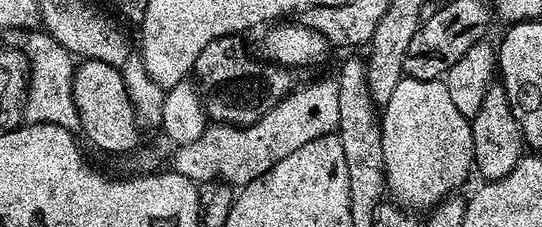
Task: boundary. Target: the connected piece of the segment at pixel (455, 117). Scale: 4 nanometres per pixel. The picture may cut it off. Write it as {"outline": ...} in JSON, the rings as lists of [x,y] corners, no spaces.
{"outline":[[[402,78],[399,86],[395,86],[395,91],[391,93],[389,101],[384,104],[380,118],[387,192],[400,207],[406,210],[436,209],[442,200],[454,195],[460,189],[457,187],[468,178],[469,172],[471,176],[474,171],[471,120],[461,114],[458,107],[454,105],[444,79]]]}

